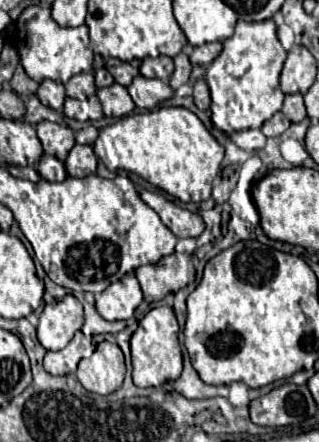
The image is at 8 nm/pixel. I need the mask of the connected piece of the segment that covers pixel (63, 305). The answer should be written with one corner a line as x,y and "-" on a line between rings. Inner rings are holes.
65,295
63,299
45,305
39,315
37,337
41,345
49,351
63,349
83,325
83,307
75,295

